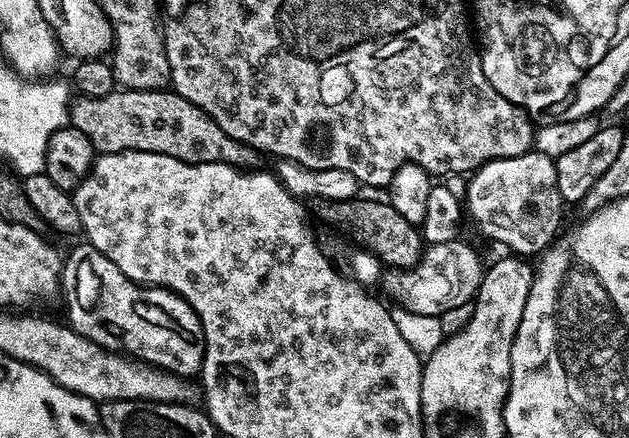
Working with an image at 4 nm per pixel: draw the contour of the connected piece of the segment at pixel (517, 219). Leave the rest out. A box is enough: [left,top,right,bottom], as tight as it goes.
[464,150,564,258]

